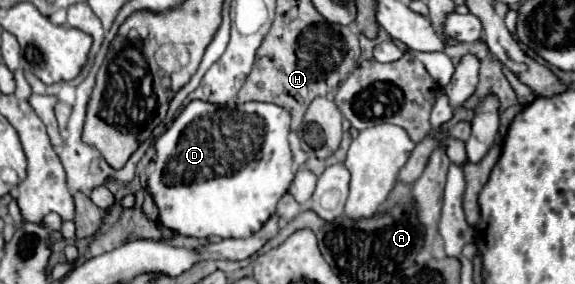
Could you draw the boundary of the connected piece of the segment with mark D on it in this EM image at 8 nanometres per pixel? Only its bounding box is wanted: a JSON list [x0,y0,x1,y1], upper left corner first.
[148,100,295,238]

